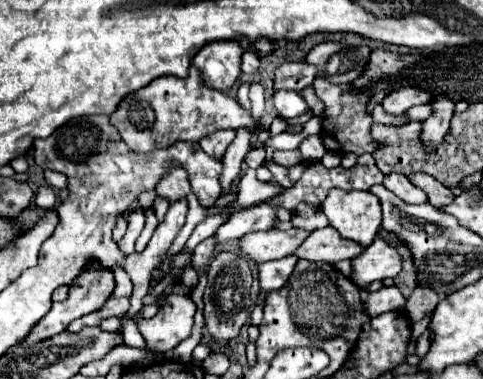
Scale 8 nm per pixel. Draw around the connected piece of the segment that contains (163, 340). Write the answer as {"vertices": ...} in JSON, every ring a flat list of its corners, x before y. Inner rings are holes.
{"vertices":[[180,283,170,285,164,307,152,319,140,319,138,329,152,351,170,351,190,337,196,305]]}

